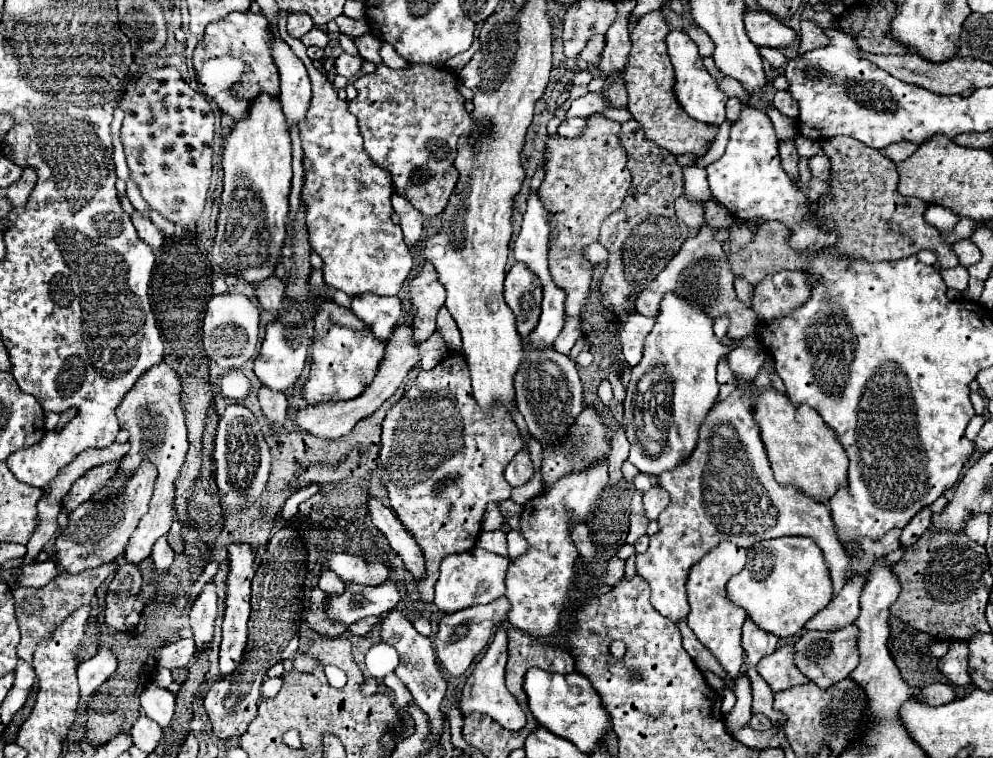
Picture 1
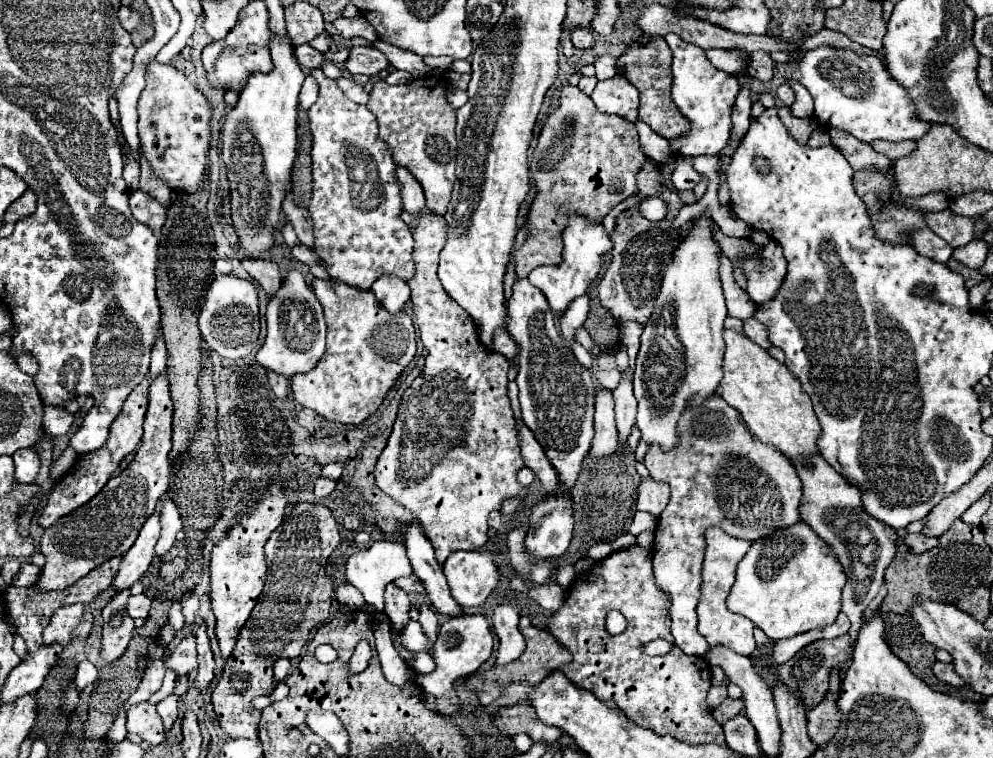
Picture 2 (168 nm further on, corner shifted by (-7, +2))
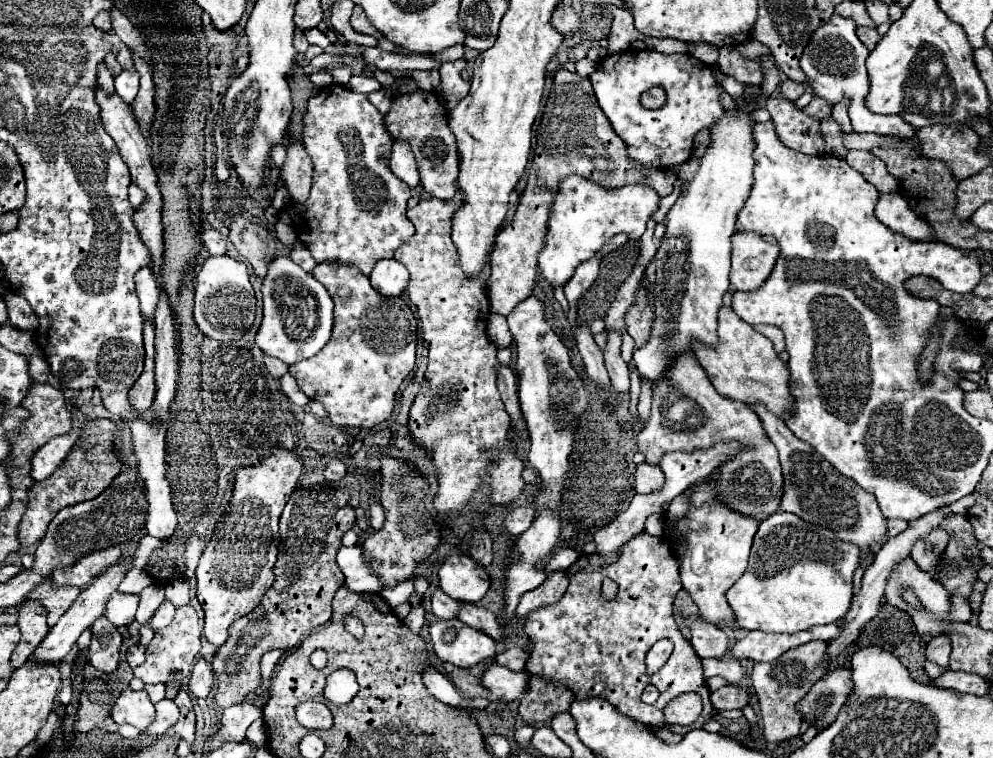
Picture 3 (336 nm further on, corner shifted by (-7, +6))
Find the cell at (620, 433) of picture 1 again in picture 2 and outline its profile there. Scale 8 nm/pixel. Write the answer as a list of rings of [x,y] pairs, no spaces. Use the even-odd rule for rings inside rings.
[[[624,373],[624,381],[612,391],[616,401],[616,427],[618,427],[618,441],[626,441],[632,425],[636,421],[636,399],[632,393],[632,381]]]

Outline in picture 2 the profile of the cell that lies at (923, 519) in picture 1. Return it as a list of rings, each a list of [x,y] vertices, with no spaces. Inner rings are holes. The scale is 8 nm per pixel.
[[[910,533],[910,535],[906,535],[906,545],[908,545],[912,551],[916,551],[916,553],[924,553],[924,551],[936,547],[936,545],[938,545],[938,539],[928,537],[928,535],[924,535],[924,533]]]

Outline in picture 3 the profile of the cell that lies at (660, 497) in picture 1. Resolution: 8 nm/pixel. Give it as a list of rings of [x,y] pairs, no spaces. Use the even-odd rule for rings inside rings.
[[[646,461],[636,465],[636,493],[652,493],[664,485],[664,473],[658,465],[648,465]]]

